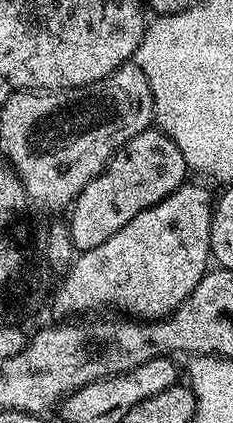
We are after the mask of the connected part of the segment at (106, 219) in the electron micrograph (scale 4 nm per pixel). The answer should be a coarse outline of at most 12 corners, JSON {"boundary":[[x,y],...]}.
{"boundary":[[165,131],[114,152],[72,204],[73,248],[102,245],[184,186]]}

